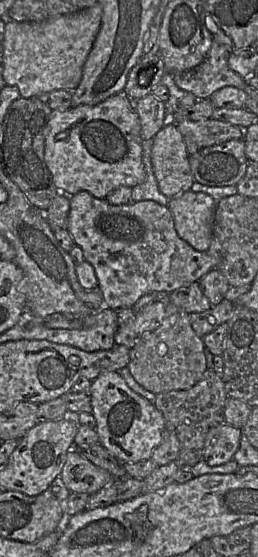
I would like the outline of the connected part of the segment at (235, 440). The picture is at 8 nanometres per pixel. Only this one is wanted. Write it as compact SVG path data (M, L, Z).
M229 424L210 428L205 439L203 460L211 467L231 461L240 447L242 430Z

